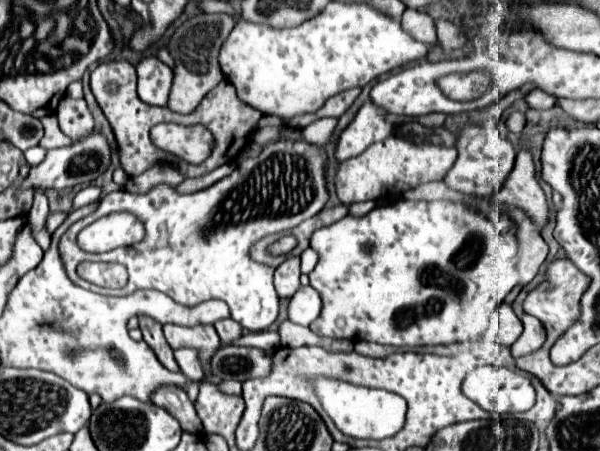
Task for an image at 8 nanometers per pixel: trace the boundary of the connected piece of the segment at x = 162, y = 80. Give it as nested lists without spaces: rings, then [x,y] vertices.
[[[148,56],[136,64],[136,72],[138,72],[138,96],[146,104],[166,106],[172,82],[170,66],[160,62],[156,56]]]

